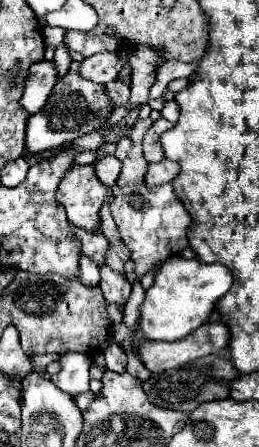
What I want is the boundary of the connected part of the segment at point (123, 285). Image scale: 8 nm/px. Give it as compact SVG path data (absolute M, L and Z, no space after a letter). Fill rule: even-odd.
M107 265L101 267L101 283L99 283L103 297L107 303L115 303L119 309L123 309L123 305L127 303L129 295L131 295L131 283L121 275L111 271Z

